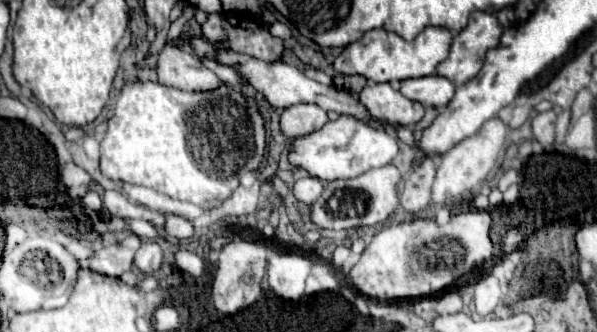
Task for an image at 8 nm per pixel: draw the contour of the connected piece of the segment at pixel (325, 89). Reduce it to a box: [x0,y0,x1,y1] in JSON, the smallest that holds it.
[191,38,381,128]

